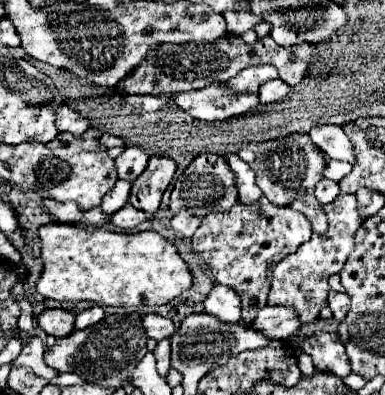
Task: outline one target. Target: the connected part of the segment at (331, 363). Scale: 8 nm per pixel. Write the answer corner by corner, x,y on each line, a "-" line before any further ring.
317,332
309,338
299,338
297,350
309,354
313,358
315,368
331,370
339,378
347,378
353,372
339,334

